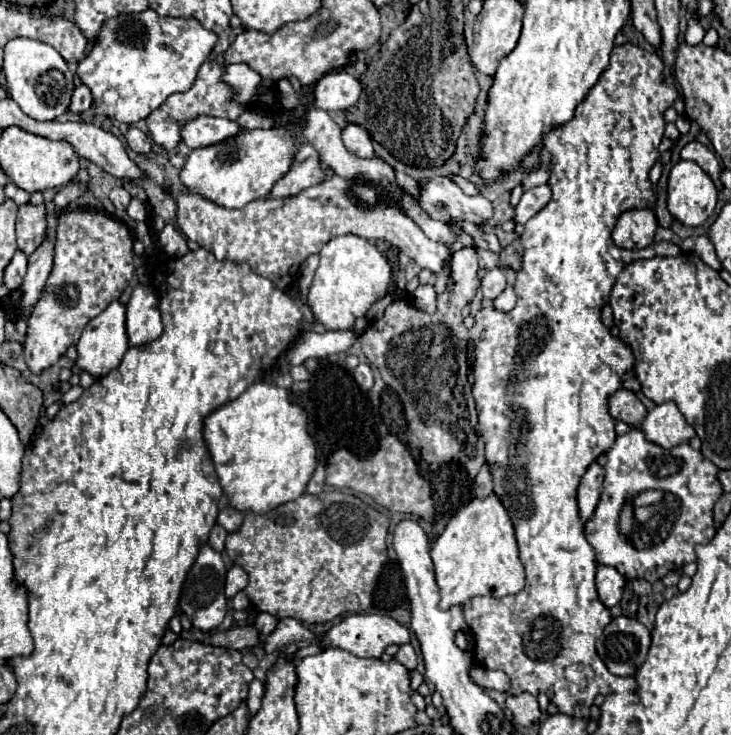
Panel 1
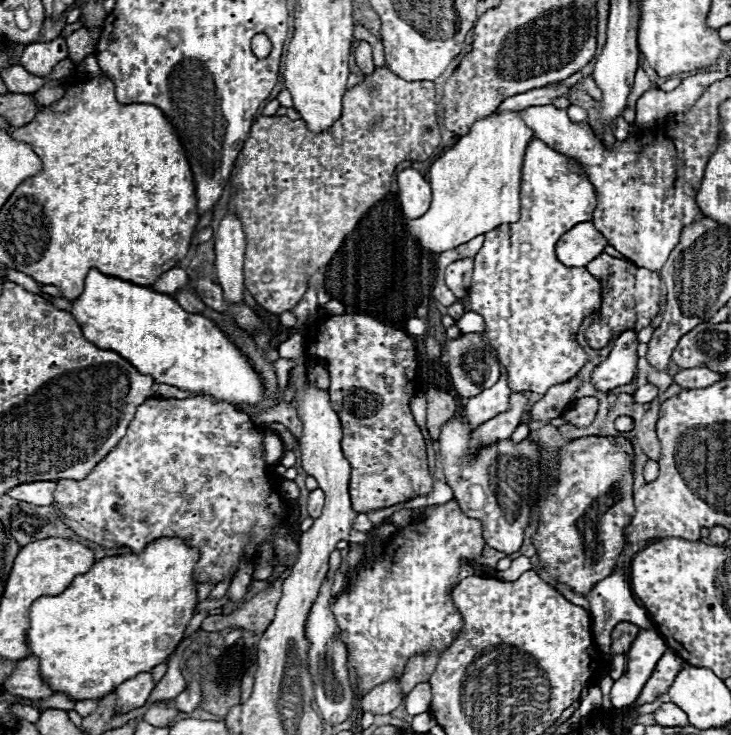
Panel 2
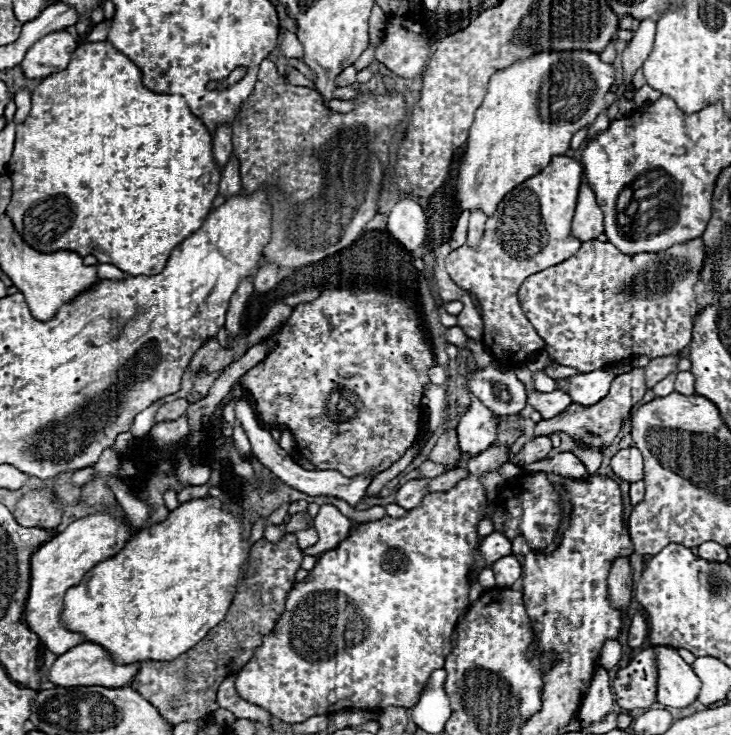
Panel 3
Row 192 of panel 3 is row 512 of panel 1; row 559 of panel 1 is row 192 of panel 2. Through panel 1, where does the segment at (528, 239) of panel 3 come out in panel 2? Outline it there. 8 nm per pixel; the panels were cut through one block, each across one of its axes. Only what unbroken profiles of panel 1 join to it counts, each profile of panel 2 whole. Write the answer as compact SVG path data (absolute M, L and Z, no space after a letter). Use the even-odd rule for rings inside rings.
M534 138L530 140L528 148L526 148L526 156L524 156L524 168L522 168L522 190L520 190L520 220L514 222L514 224L506 224L506 226L498 226L490 232L486 232L486 240L484 240L484 246L480 248L480 252L476 254L476 266L474 266L474 276L472 276L472 286L470 286L470 308L472 312L480 314L486 322L486 332L488 332L488 338L490 338L490 344L498 350L500 354L500 364L506 368L508 372L508 378L510 378L510 386L512 390L516 392L538 392L538 394L546 394L552 386L556 384L566 384L570 382L586 364L586 352L584 348L576 342L576 332L582 324L584 318L592 316L598 308L600 308L600 282L588 272L586 268L568 268L564 266L558 258L556 258L556 252L554 252L554 246L556 242L560 240L560 236L570 230L572 226L580 224L580 222L588 222L592 220L592 212L596 208L596 192L594 192L594 186L592 182L586 178L586 172L582 170L582 166L578 166L578 162L574 162L572 158L566 158L564 154L558 154L556 150L548 148L542 140Z

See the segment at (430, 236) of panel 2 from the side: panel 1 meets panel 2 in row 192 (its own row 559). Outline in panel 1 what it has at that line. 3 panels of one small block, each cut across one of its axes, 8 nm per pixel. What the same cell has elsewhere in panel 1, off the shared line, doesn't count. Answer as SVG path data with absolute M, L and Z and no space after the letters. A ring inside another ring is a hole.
M496 494L484 500L472 500L462 506L446 524L444 532L431 544L436 584L440 588L438 608L462 606L474 596L502 598L518 594L524 588L524 566L518 558L518 546L510 516Z

